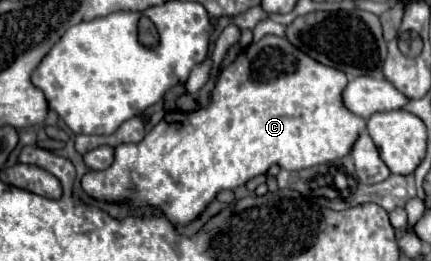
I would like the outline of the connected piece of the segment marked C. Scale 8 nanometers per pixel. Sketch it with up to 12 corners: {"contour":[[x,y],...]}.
{"contour":[[265,35],[89,171],[87,195],[191,223],[271,165],[347,157],[347,75]]}

